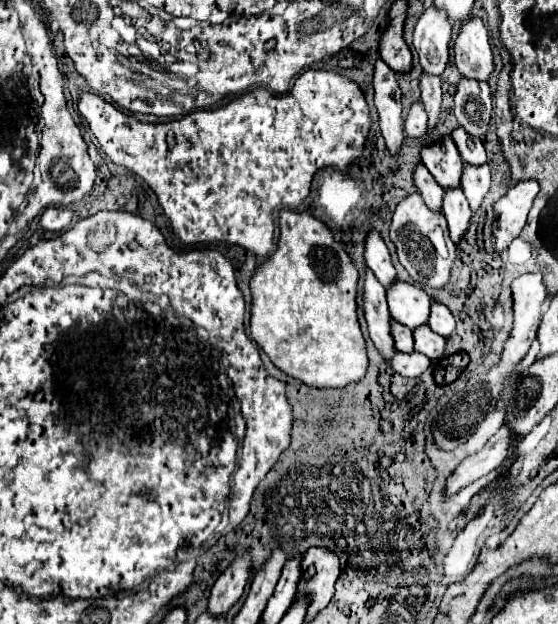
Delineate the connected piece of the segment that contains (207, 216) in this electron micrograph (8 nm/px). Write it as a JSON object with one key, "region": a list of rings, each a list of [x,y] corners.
{"region":[[[307,69],[287,93],[277,95],[265,87],[257,87],[229,101],[225,107],[193,111],[165,123],[139,123],[95,93],[81,95],[79,113],[87,119],[101,151],[115,165],[139,175],[153,189],[181,243],[227,241],[241,245],[257,257],[269,257],[273,251],[273,211],[297,209],[309,197],[311,181],[319,169],[337,167],[341,173],[349,173],[349,167],[363,155],[371,129],[369,107],[359,85],[323,69]]]}

